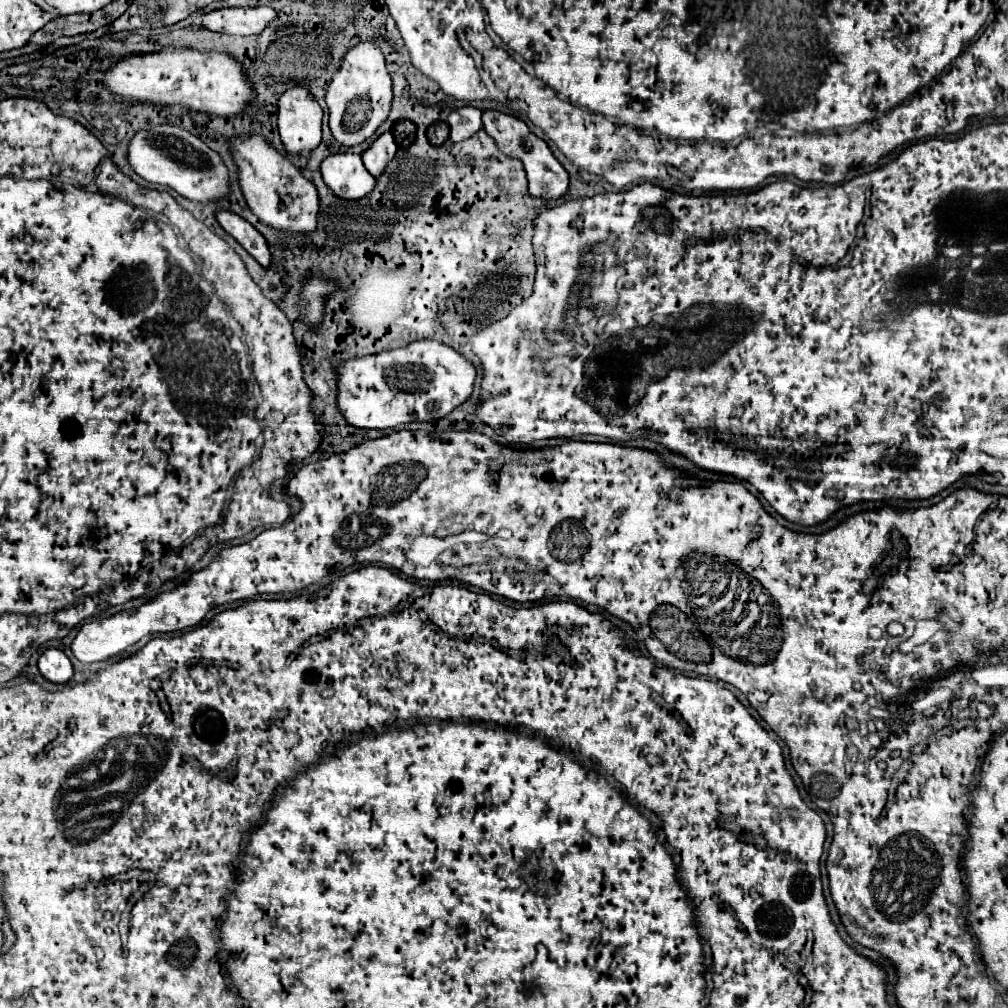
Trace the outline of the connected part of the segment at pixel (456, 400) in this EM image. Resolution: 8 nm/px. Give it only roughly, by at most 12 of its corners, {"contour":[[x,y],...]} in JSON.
{"contour":[[420,339],[336,365],[358,429],[444,417],[474,387],[452,347]]}

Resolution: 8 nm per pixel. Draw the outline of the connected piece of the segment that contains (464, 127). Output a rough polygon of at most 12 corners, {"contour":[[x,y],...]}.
{"contour":[[472,105],[448,117],[450,139],[464,141],[482,129],[482,111]]}

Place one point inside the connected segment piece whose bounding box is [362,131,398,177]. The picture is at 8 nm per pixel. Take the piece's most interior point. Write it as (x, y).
(376, 157)

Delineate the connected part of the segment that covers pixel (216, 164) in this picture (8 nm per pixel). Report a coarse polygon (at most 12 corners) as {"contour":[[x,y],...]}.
{"contour":[[182,127],[140,129],[126,159],[196,203],[230,193],[220,155]]}

